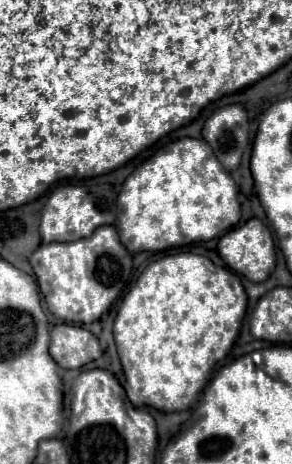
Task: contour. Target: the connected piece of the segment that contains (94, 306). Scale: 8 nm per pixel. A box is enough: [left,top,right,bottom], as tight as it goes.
[29,225,133,323]

